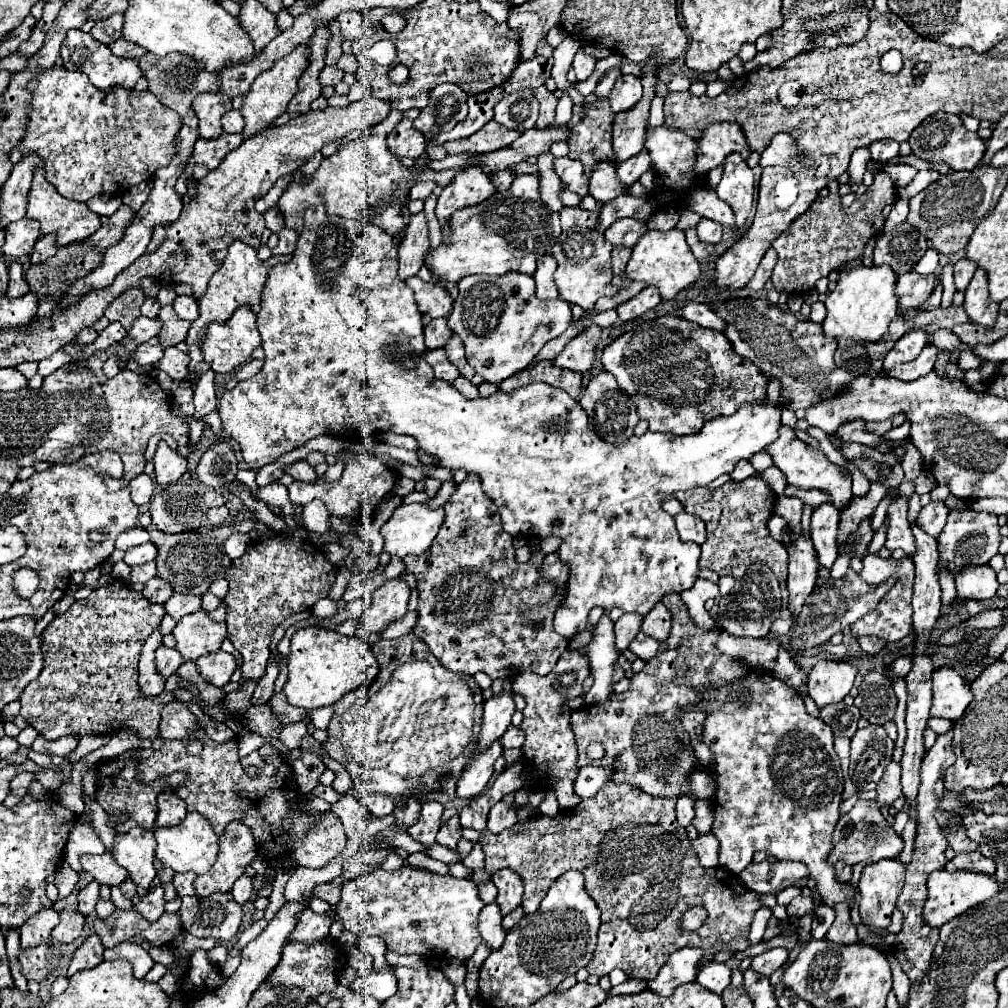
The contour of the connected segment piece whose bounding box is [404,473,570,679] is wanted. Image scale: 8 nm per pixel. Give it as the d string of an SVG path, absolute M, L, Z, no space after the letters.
M468 475L444 505L446 525L442 525L434 545L422 555L408 555L404 565L414 573L418 583L418 625L414 633L430 647L432 655L454 673L476 675L486 673L490 679L508 679L510 673L532 671L548 675L558 657L568 649L568 639L558 635L552 627L554 613L566 597L566 589L560 589L554 581L540 575L542 565L518 563L512 537L502 529L496 505L486 497L476 475Z

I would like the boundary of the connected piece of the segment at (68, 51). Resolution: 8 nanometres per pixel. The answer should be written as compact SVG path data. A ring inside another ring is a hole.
M70 29L68 37L62 41L62 51L60 57L64 61L64 67L70 71L82 71L90 77L90 81L100 89L100 91L110 91L114 87L124 87L124 89L132 89L134 83L142 77L138 61L136 59L122 59L116 57L110 47L98 43L96 39L92 39L90 33L84 33L80 29Z

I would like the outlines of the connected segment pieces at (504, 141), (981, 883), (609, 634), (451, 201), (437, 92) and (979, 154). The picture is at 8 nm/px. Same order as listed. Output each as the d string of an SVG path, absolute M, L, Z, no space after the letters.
M490 121L486 127L482 127L478 133L474 133L468 139L462 141L450 141L444 145L448 155L460 155L460 153L490 153L494 149L502 149L510 143L514 143L520 137L518 131L500 127L496 121Z
M938 869L928 877L928 897L924 903L924 921L930 927L942 927L950 919L962 915L966 909L994 897L1000 891L1000 885L994 877L986 877L984 873L950 873L946 869Z
M604 613L600 621L594 625L592 641L586 647L586 655L590 657L590 669L594 677L592 689L586 693L586 703L602 703L612 695L612 685L624 677L624 669L618 665L618 649L614 639L614 623Z
M470 167L466 171L462 171L456 181L452 181L442 195L438 197L438 205L436 205L436 217L440 221L442 227L442 241L448 245L452 231L450 231L450 217L456 209L464 209L470 205L478 205L482 201L486 201L490 195L496 193L496 187L492 185L490 177L486 177L486 173L482 173L482 169L478 167Z
M440 83L430 91L428 105L420 111L420 115L414 121L414 129L424 133L428 141L442 133L454 129L460 121L466 119L468 107L466 107L468 95L452 83Z
M944 111L934 113L934 117L926 117L926 121L922 121L918 129L914 129L908 143L914 155L932 163L946 163L952 171L972 171L982 161L986 151L984 141L976 133L966 131L958 115L948 115Z

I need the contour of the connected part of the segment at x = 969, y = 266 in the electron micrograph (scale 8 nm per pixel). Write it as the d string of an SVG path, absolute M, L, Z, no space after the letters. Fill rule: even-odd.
M962 257L962 259L956 261L956 265L954 265L954 279L956 279L956 289L958 291L964 291L968 287L968 283L970 283L976 267L978 267L976 261L966 259L966 257Z

